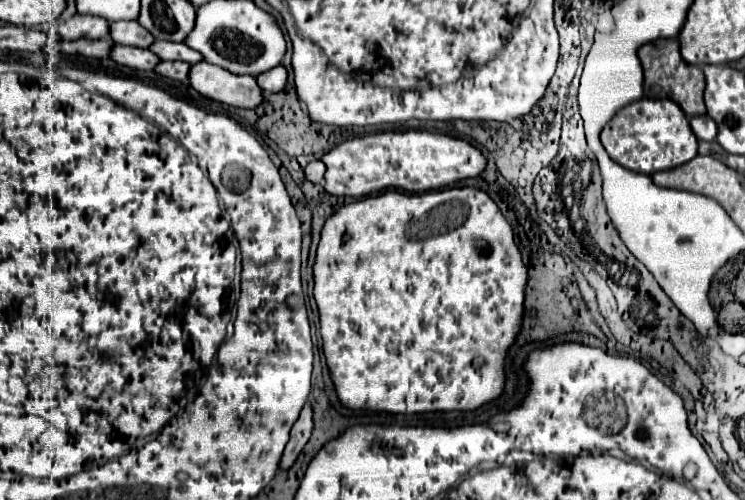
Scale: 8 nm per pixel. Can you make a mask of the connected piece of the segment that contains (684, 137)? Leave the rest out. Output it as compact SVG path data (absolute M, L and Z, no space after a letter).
M643 97L619 109L615 117L605 125L601 143L609 157L621 167L645 175L679 167L697 155L697 137L689 127L689 119L683 109L671 99Z

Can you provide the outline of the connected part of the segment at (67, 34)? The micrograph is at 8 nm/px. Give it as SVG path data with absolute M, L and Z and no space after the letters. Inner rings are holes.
M79 15L57 25L57 35L61 39L105 39L109 35L109 23L101 17Z

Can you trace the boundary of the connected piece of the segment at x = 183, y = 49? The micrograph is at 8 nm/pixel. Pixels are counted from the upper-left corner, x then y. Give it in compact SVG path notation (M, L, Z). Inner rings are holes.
M153 41L153 45L149 47L157 57L161 57L163 61L187 61L187 63L199 63L203 61L203 55L193 51L191 47L187 47L185 43L173 43L173 41Z

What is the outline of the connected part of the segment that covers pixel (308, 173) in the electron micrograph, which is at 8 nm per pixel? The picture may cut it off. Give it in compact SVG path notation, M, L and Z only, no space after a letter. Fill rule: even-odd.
M311 161L305 167L305 179L309 179L311 183L323 183L323 175L325 175L323 161Z

